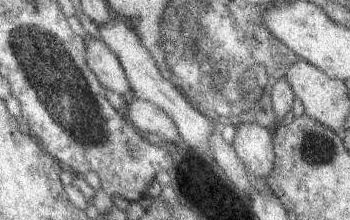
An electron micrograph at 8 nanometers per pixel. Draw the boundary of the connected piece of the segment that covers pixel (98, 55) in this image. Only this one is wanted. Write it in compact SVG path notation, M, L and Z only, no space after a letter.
M91 38L85 42L85 60L87 68L95 74L95 78L105 90L117 92L121 96L131 90L117 56L101 40Z

